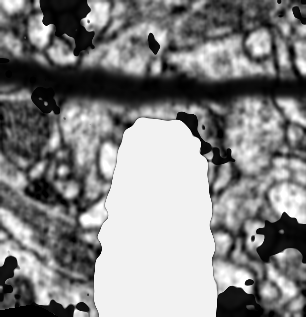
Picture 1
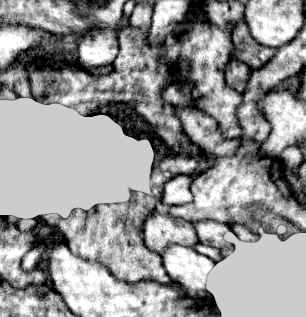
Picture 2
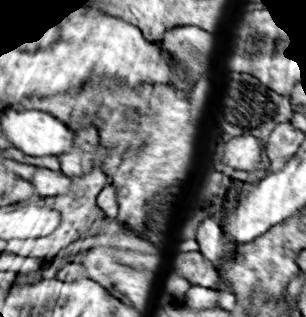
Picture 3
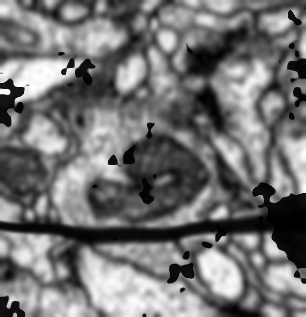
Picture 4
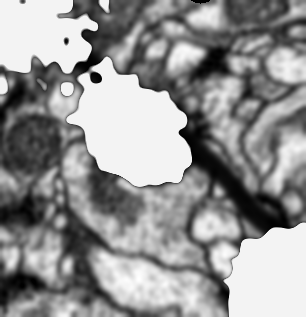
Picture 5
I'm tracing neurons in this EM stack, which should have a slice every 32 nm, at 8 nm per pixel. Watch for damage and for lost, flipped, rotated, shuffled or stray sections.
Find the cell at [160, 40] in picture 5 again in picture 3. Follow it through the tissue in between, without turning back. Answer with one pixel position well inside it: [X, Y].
[201, 298]

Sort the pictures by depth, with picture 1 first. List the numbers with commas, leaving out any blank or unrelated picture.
1, 3, 4, 2, 5

